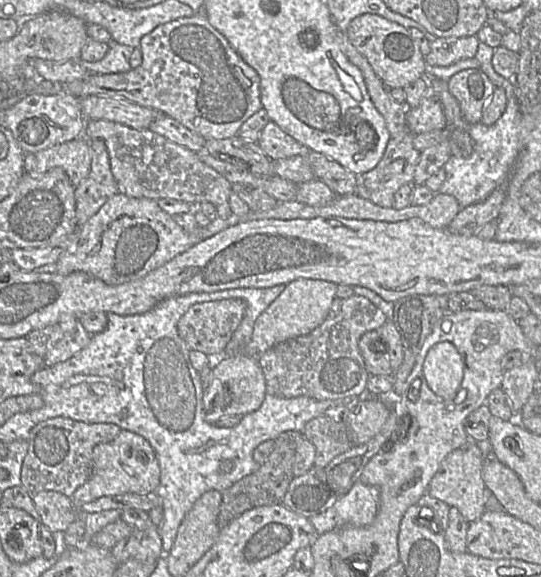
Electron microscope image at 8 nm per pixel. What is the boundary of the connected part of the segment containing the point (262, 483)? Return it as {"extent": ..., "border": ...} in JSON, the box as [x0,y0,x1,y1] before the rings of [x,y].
{"extent":[218,430,305,529],"border":[[[290,430],[281,433],[274,440],[274,448],[271,454],[255,472],[243,477],[231,487],[222,491],[222,502],[218,514],[218,525],[220,529],[226,527],[245,511],[260,506],[282,503],[288,487],[294,478],[294,456],[303,438],[305,437],[301,431]]]}

